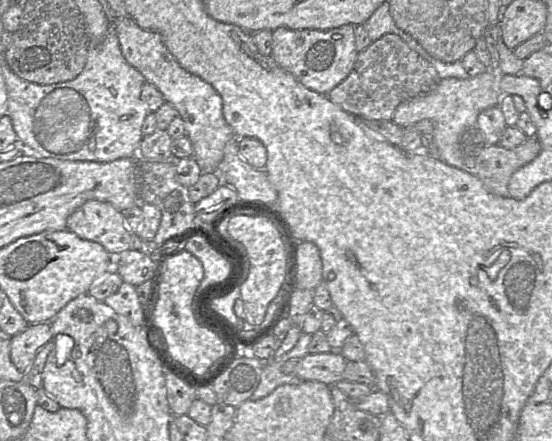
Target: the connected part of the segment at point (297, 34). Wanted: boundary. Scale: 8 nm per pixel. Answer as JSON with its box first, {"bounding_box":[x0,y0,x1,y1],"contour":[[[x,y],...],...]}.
{"bounding_box":[270,24,357,95],"contour":[[[348,24],[329,30],[285,27],[273,32],[273,49],[270,55],[284,70],[293,75],[306,88],[327,95],[351,72],[357,60],[355,26]]]}

